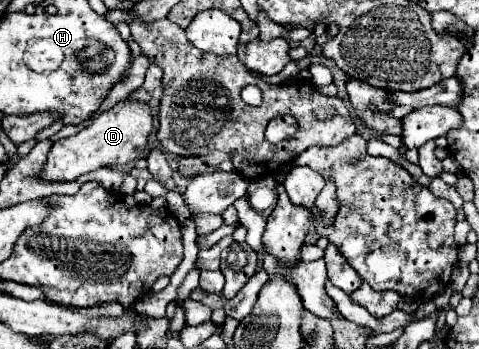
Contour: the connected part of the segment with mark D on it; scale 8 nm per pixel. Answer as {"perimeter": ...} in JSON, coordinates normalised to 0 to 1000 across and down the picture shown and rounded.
{"perimeter":[[[255,287],[238,309],[213,321],[184,367],[167,372],[159,390],[113,407],[79,510],[88,521],[150,521],[163,504],[205,487],[213,476],[259,476],[301,447],[313,372],[317,372],[313,309],[305,298]]]}

